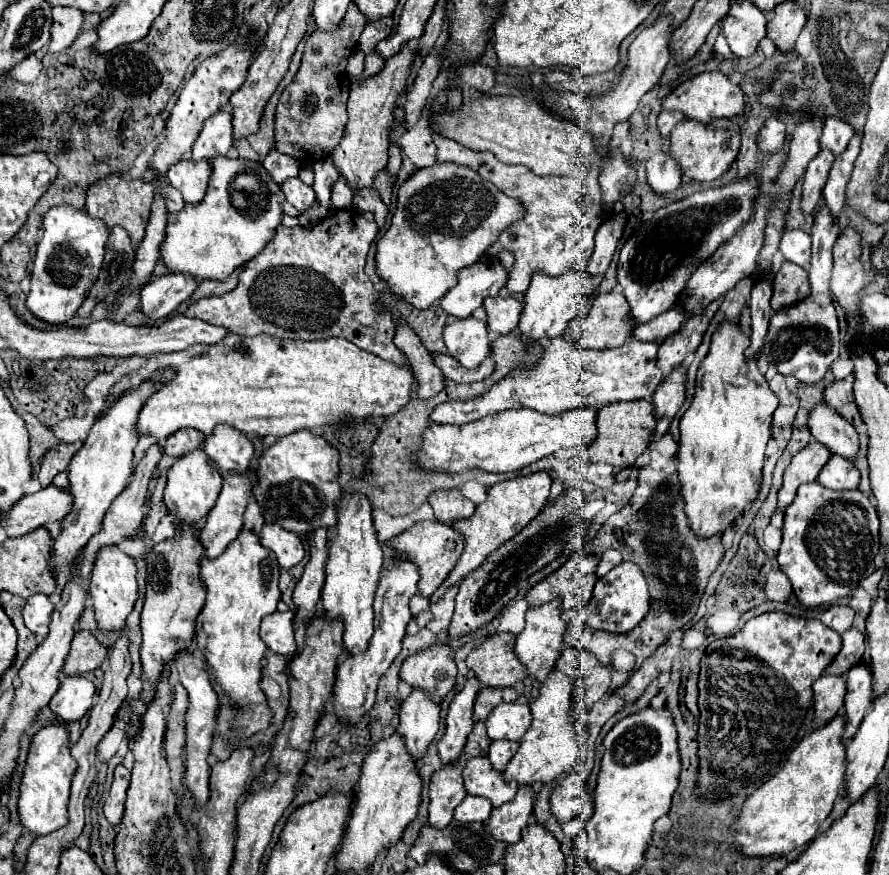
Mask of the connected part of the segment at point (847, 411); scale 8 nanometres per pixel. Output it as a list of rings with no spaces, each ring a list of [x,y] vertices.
[[[850,374],[844,380],[834,380],[832,384],[826,384],[826,388],[824,388],[824,402],[828,406],[832,406],[852,426],[860,426],[862,424],[862,418],[860,418],[858,406],[854,402],[852,382],[854,382],[854,378]]]

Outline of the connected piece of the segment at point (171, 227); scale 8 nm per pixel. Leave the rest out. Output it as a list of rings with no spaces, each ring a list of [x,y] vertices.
[[[226,156],[214,158],[206,198],[200,204],[186,204],[180,212],[168,216],[166,238],[160,248],[160,254],[172,272],[188,272],[202,280],[224,280],[232,274],[232,270],[240,268],[242,264],[252,260],[260,250],[264,250],[264,246],[276,232],[276,226],[282,224],[282,202],[284,194],[280,186],[272,180],[268,170],[262,166],[262,162]]]

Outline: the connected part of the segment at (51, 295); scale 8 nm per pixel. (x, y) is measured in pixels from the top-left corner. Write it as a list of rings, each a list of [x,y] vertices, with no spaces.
[[[56,206],[48,210],[48,214],[44,214],[42,226],[44,234],[34,258],[32,286],[26,298],[26,308],[38,320],[58,326],[76,314],[94,280],[98,278],[98,270],[104,260],[104,244],[110,230],[102,220],[90,218],[84,210],[72,210],[72,206]]]

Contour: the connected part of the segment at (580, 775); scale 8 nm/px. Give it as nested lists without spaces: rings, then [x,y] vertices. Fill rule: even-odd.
[[[572,772],[568,774],[562,784],[552,794],[552,814],[558,818],[558,822],[568,822],[582,810],[582,802],[586,798],[586,774],[584,772]]]

